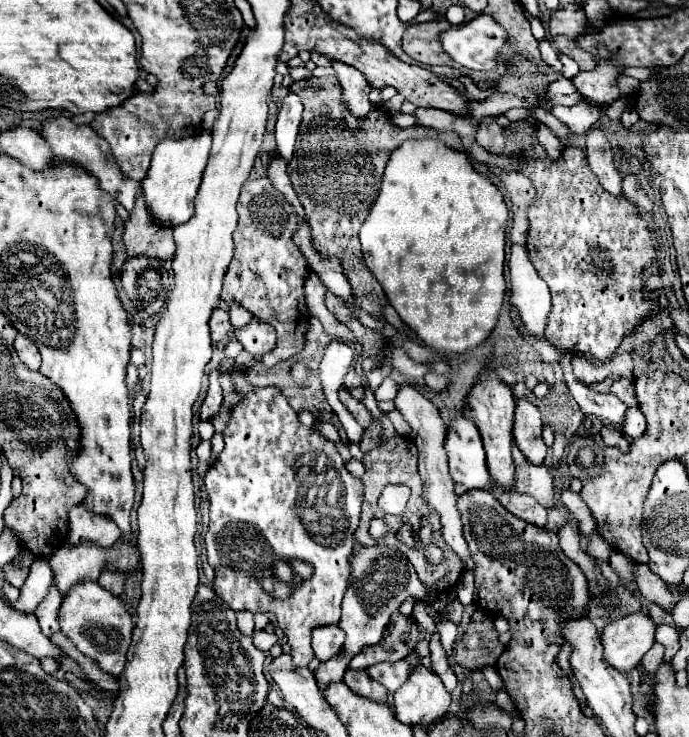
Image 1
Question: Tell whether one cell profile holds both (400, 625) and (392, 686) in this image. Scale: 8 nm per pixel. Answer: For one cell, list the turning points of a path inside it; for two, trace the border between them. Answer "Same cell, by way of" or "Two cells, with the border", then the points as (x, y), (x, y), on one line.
Two cells, with the border (365, 670), (366, 668), (369, 668), (371, 665), (381, 664), (382, 662), (400, 661), (401, 659), (405, 658)

